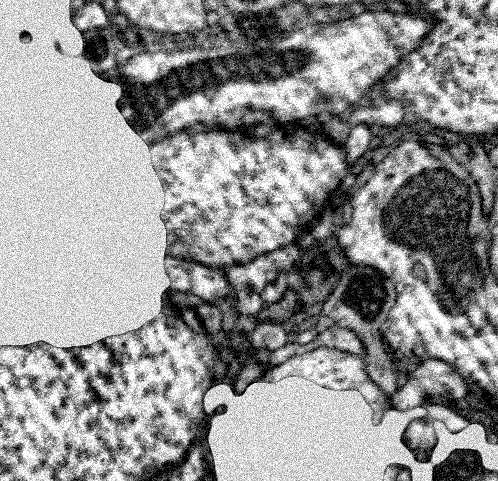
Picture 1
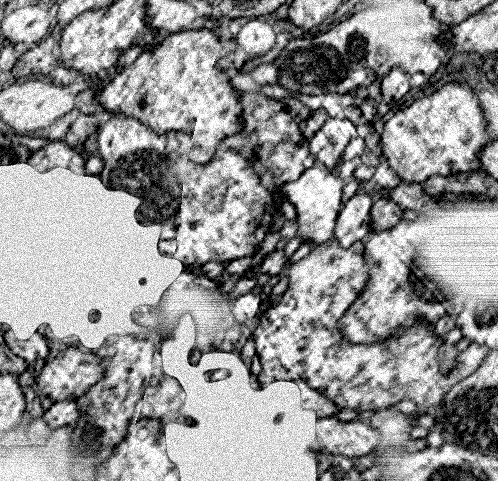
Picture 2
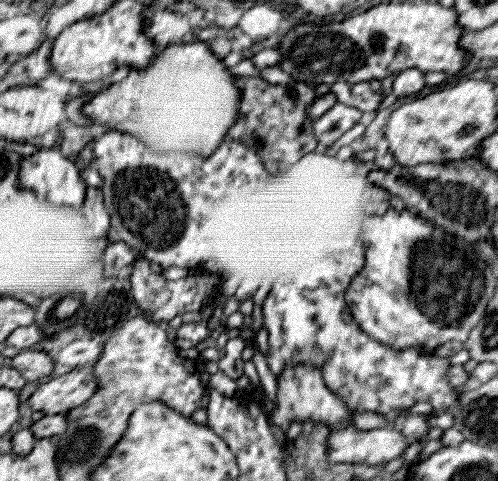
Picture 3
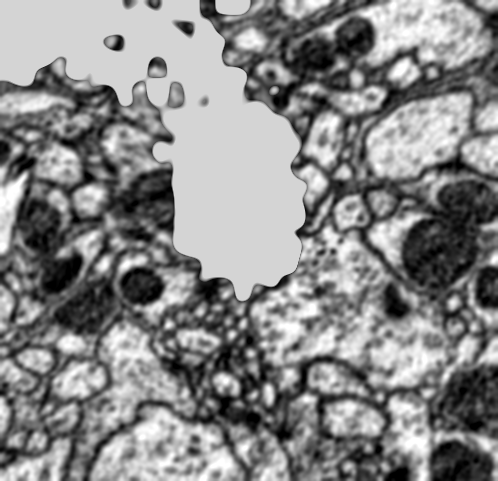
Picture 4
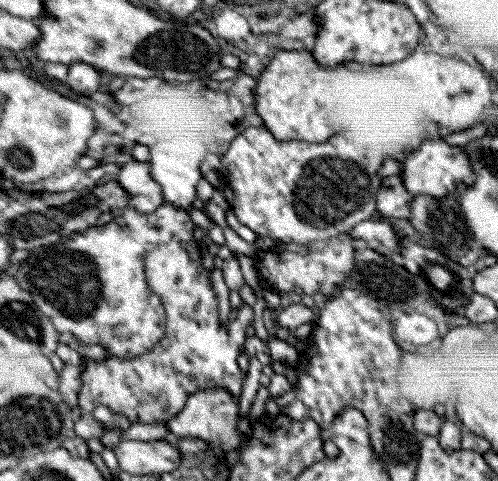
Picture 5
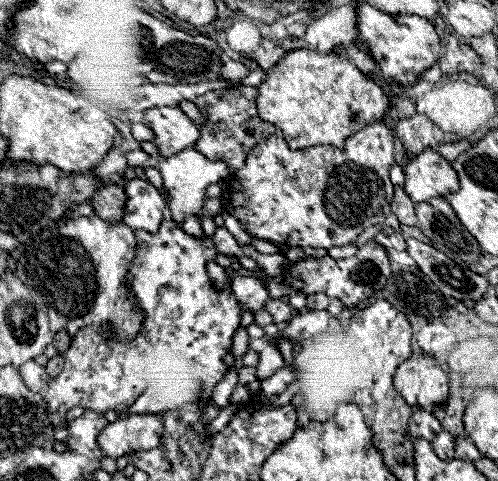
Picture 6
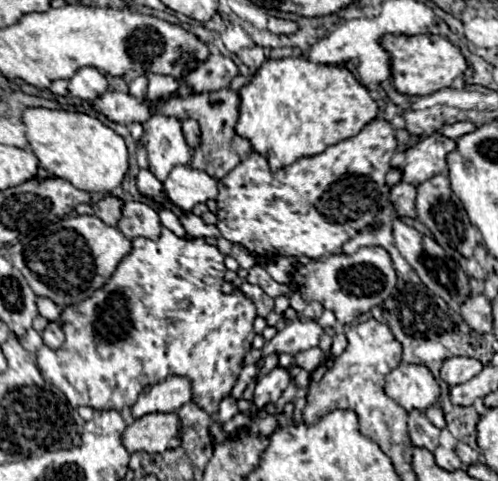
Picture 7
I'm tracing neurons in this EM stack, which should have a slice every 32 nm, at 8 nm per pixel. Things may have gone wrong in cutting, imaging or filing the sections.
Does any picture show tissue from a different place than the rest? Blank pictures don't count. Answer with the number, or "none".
1

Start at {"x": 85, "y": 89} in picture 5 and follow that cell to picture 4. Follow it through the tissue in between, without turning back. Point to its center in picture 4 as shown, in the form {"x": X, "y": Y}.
{"x": 403, "y": 74}

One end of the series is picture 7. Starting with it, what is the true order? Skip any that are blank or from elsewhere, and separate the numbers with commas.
7, 4, 6, 2, 3, 5

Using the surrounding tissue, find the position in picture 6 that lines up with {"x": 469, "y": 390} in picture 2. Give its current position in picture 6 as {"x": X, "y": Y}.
{"x": 24, "y": 400}

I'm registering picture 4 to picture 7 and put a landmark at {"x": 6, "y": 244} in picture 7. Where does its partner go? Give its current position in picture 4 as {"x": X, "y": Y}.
{"x": 489, "y": 236}

